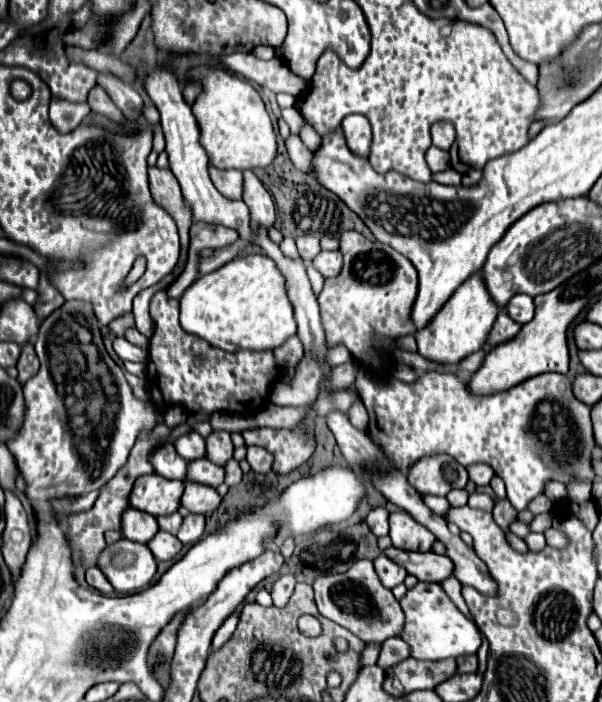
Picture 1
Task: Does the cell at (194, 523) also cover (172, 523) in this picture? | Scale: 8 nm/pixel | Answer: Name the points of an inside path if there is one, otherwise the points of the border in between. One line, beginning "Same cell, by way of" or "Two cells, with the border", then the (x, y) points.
Two cells, with the border (177, 535), (179, 533), (179, 530), (181, 529), (184, 518)

